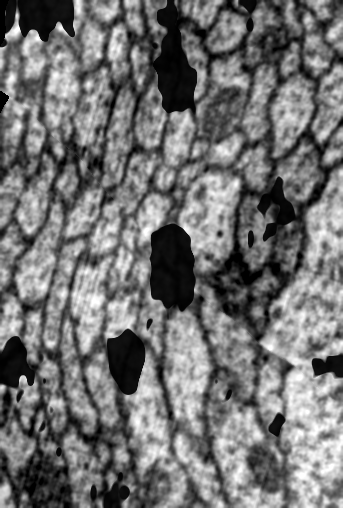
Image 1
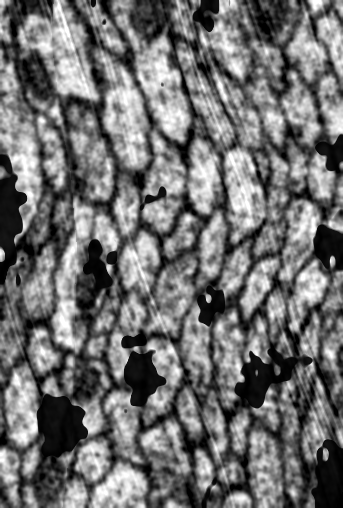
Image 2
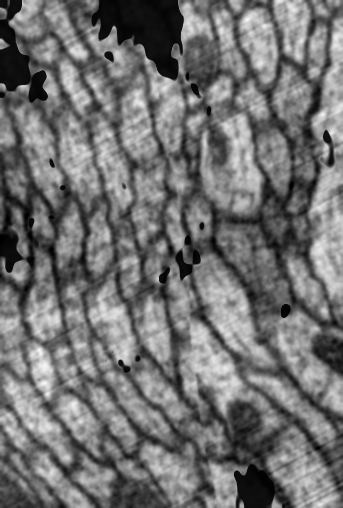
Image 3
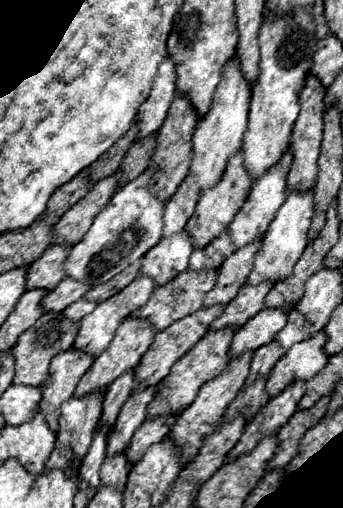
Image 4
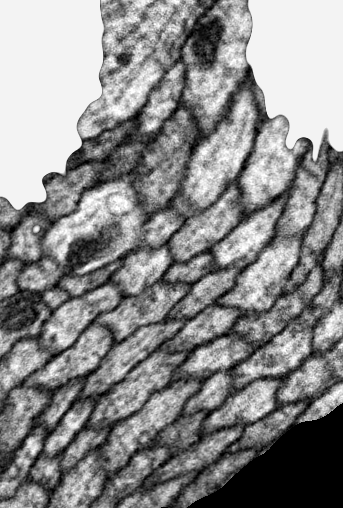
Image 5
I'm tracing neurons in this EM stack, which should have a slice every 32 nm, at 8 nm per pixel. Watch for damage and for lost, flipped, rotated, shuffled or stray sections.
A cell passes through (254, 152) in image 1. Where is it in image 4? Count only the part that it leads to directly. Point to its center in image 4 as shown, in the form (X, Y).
(47, 271)

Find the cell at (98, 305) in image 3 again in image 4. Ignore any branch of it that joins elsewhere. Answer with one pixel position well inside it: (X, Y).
(284, 242)

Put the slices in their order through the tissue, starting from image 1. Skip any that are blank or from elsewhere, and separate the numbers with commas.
1, 3, 5, 2, 4

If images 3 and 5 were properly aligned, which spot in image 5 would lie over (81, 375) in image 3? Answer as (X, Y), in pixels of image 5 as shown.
(321, 290)

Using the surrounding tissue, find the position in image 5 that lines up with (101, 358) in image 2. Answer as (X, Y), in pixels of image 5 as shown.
(50, 308)

